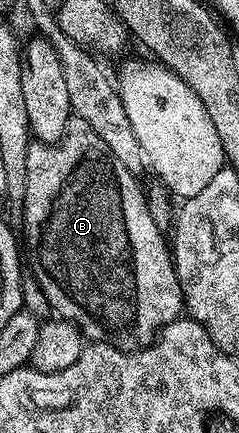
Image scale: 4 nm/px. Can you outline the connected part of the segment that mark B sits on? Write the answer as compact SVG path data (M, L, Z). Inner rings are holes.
M76 115L69 118L69 126L67 131L63 135L63 139L55 145L45 145L42 141L36 139L30 140L29 146L27 147L27 179L25 180L25 200L20 202L19 209L21 209L21 217L25 220L25 237L23 233L23 245L27 250L27 261L33 264L33 269L31 269L31 275L39 283L41 290L45 295L47 295L47 303L49 304L50 310L60 320L69 321L72 325L76 325L78 329L81 330L82 334L90 342L96 343L99 341L105 341L108 345L117 345L121 349L128 349L130 351L142 348L146 345L152 345L158 332L162 329L166 329L172 321L177 320L178 317L182 316L183 313L183 298L181 296L181 284L177 278L177 268L173 266L173 255L171 252L170 242L167 240L166 234L157 226L155 219L151 219L151 211L147 207L147 199L145 198L145 189L143 185L140 185L141 182L136 176L134 176L131 171L123 167L122 163L119 163L119 159L111 153L110 147L107 147L107 143L103 143L103 140L99 139L99 135L91 129L90 124L85 123L83 119L77 117Z

